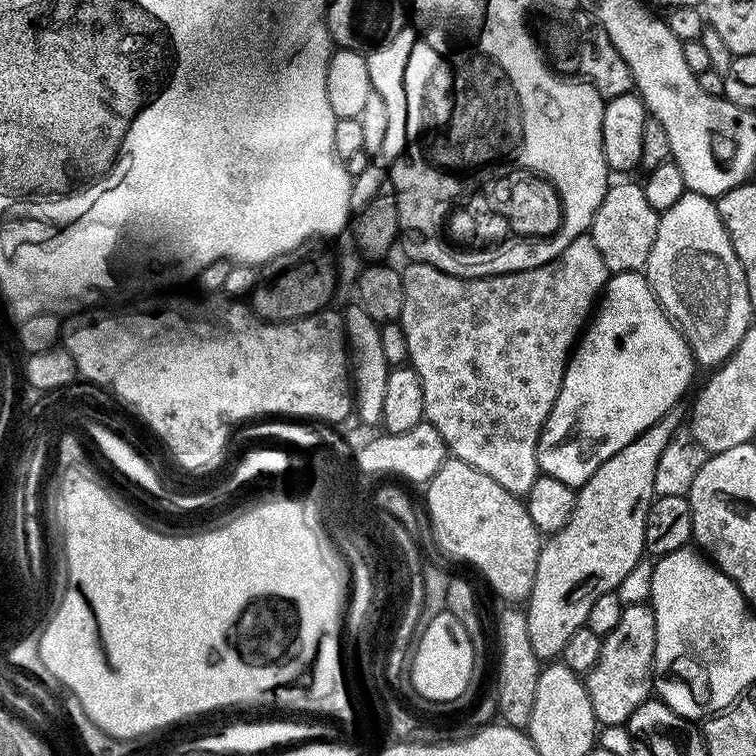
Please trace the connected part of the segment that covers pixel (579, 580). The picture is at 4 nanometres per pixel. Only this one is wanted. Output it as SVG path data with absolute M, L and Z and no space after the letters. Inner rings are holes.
M675 404L665 416L654 422L654 426L638 434L634 442L622 446L618 454L606 458L606 462L602 462L602 466L598 466L598 470L594 470L594 474L590 474L588 481L577 491L570 522L562 530L551 533L541 543L534 586L526 601L530 646L534 646L534 654L539 656L541 661L551 661L563 653L566 642L570 642L574 630L587 625L588 615L595 600L602 598L602 594L617 591L622 578L626 578L626 574L630 574L630 570L634 570L634 566L645 555L646 514L656 496L654 476L657 473L658 460L670 444L670 440L681 431L683 424L680 423L683 420L685 423L685 405Z

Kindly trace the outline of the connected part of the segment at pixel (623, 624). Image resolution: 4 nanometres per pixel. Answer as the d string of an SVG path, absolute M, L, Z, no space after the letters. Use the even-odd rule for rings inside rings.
M651 603L625 604L622 610L622 619L610 634L604 637L602 654L586 677L590 706L594 706L597 725L627 725L630 714L638 710L653 695L654 692L654 665L656 663L656 619Z

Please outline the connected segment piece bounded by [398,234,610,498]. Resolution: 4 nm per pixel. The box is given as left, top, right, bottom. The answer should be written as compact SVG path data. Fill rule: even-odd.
M585 234L574 238L558 258L546 262L546 266L538 266L534 270L521 272L505 272L502 276L487 276L477 280L458 278L454 274L446 274L429 264L409 263L403 269L404 293L406 302L402 302L402 314L398 323L406 334L408 347L408 364L418 374L422 382L422 402L424 403L424 420L442 434L449 453L455 459L474 466L474 470L482 470L482 474L490 474L498 486L510 490L510 494L521 498L527 497L536 485L536 480L542 475L538 464L538 442L544 429L546 418L558 398L558 390L562 390L562 378L566 374L568 357L572 355L590 317L594 312L594 305L603 293L604 285L609 278L606 262L602 262L602 254L598 254L598 246L594 246L591 235Z

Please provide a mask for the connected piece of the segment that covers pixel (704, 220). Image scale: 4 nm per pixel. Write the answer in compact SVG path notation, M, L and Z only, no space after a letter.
M685 191L684 196L670 206L670 210L660 213L658 234L654 238L654 246L650 246L650 258L644 263L643 271L658 302L684 333L684 339L692 349L693 361L697 365L705 364L708 370L712 370L729 360L742 342L746 330L753 327L754 309L750 306L742 262L738 262L738 254L734 254L726 226L709 197Z

